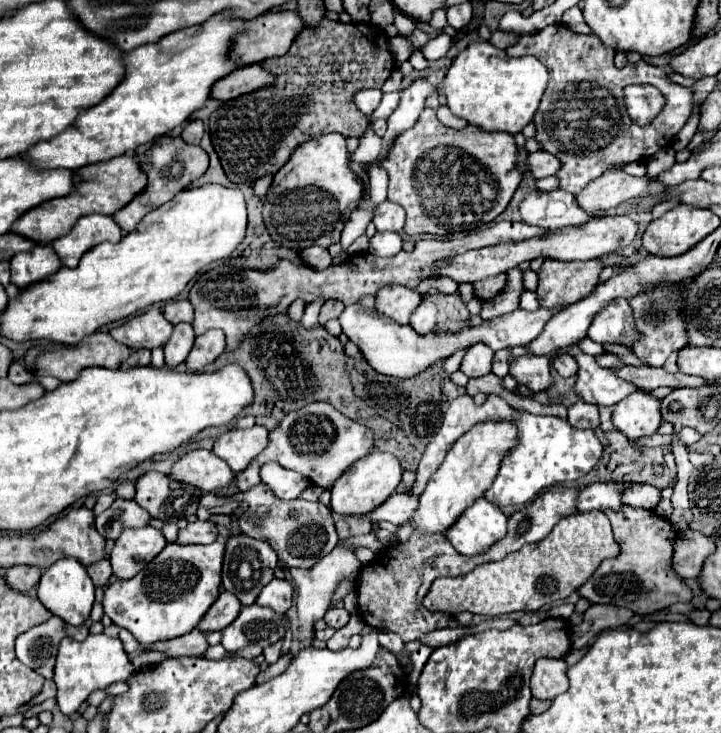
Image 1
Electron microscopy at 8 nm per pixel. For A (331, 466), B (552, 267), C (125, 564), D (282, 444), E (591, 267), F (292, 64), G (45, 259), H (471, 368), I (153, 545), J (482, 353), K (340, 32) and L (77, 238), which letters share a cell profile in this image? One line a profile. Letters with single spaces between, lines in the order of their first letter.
A D
B E
C I
F K
G
H J
L

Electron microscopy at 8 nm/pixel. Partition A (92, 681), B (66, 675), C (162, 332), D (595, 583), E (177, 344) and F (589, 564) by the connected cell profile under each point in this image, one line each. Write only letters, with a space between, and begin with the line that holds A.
A B
C
D
E
F

